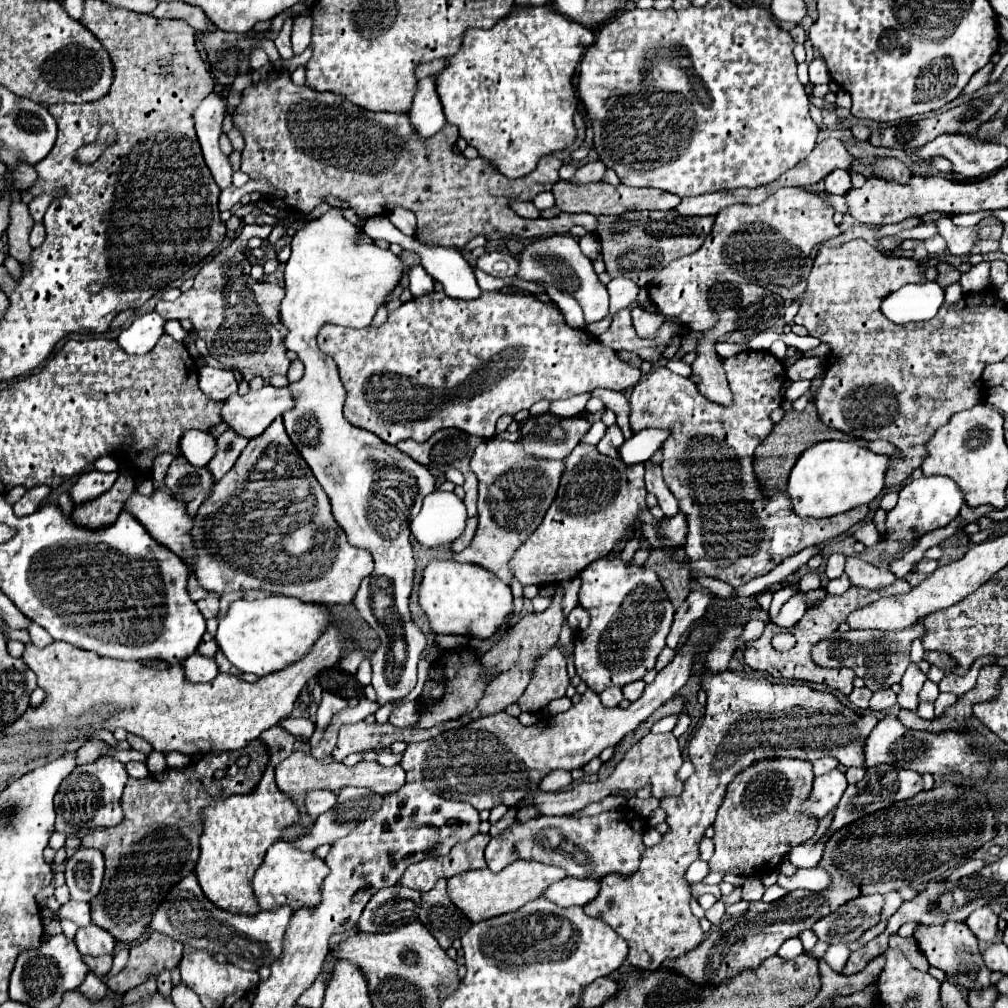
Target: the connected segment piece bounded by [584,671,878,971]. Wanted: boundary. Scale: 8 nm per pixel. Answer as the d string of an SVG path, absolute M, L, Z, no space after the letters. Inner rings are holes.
M724 671L704 673L702 687L708 695L706 715L688 743L688 759L694 765L694 775L684 781L684 791L678 797L666 797L660 801L660 807L666 809L666 823L670 825L670 831L662 835L658 845L646 849L640 869L632 877L618 877L614 873L604 877L600 881L596 901L590 901L590 905L584 907L586 915L604 921L628 941L628 963L642 971L658 969L664 959L678 957L700 945L704 939L700 919L690 911L692 895L690 885L684 881L684 871L698 859L698 841L714 823L728 783L748 765L774 757L796 757L806 761L834 757L844 767L864 767L864 741L878 723L874 715L858 715L856 711L844 707L832 693L818 691L808 685L774 685L766 679L744 679L736 673Z

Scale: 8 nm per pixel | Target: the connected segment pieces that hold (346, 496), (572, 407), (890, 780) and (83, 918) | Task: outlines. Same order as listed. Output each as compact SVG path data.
M330 209L322 217L308 221L292 237L292 243L290 243L292 255L284 269L286 295L280 303L280 321L288 331L284 337L284 345L286 349L298 353L298 359L304 363L306 373L298 383L290 385L292 393L296 395L296 405L292 411L284 415L284 425L286 425L290 441L298 447L298 451L310 465L312 473L316 475L320 485L326 489L332 503L332 515L338 521L338 525L344 529L350 545L364 547L374 557L376 567L372 575L362 581L354 597L354 605L360 611L360 615L366 619L366 623L378 631L380 641L382 641L370 661L372 661L372 671L374 671L372 687L376 689L376 703L384 705L396 699L404 699L414 689L416 665L420 661L420 653L426 647L426 635L414 625L408 611L408 597L412 591L412 577L414 577L414 557L412 557L412 547L410 547L408 537L410 537L410 521L420 511L422 499L434 491L434 477L424 465L406 457L406 453L402 453L396 445L382 443L380 437L376 437L374 433L368 433L366 429L358 429L344 419L342 405L346 399L346 391L340 383L338 369L334 361L328 361L328 357L318 349L318 343L316 343L318 329L324 323L356 329L368 327L378 307L384 303L384 297L400 281L400 275L402 275L400 259L392 251L376 247L372 241L356 241L358 231L362 229L348 223L342 217L340 209Z
M574 395L570 399L560 399L560 401L554 401L552 407L550 407L550 413L556 415L556 417L576 417L578 413L584 411L586 407L586 401L588 401L588 395Z
M876 765L876 767L868 767L866 775L860 783L856 785L848 785L848 789L844 791L836 813L834 813L834 821L830 825L830 833L838 831L842 825L848 825L852 821L856 821L858 817L884 809L896 801L904 801L910 799L914 795L918 795L922 791L922 777L914 771L906 771L906 769L898 769L894 765Z
M68 901L60 909L52 911L50 907L42 907L42 917L44 919L70 919L78 927L90 925L90 907L88 903L78 903L78 901Z

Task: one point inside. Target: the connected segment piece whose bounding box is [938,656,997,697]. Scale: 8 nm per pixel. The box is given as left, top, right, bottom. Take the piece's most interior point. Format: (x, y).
(951, 683)

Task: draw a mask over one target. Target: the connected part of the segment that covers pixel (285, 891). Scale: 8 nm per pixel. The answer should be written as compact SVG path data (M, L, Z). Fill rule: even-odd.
M278 841L268 849L268 853L266 853L262 865L256 869L250 885L258 899L258 905L262 909L290 905L296 911L302 905L312 907L318 903L320 885L326 875L328 875L328 867L320 857L316 857L314 853L304 853L286 841Z

